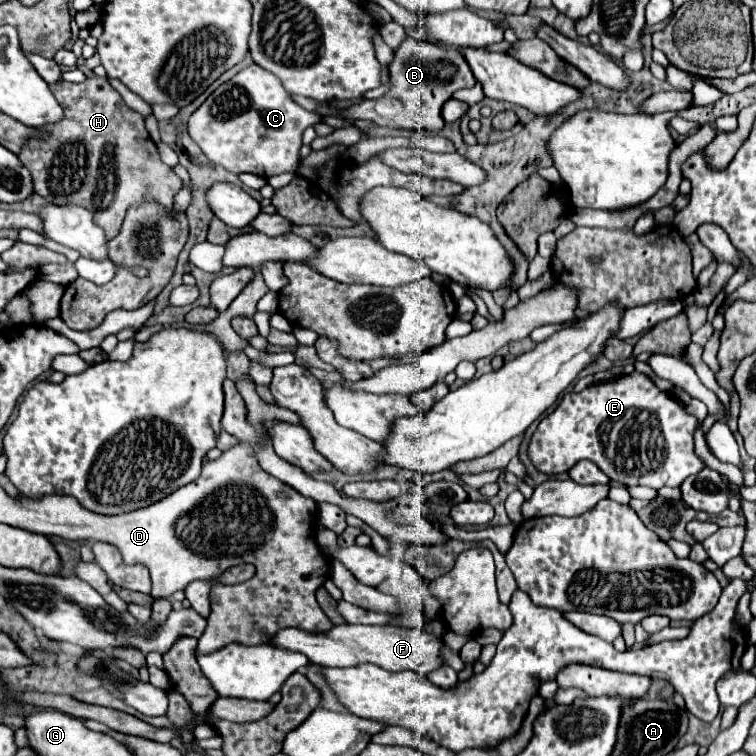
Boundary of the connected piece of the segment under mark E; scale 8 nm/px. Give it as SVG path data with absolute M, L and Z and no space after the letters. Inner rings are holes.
M632 372L608 382L592 384L582 392L568 392L556 410L538 424L528 452L534 466L546 474L568 472L578 460L586 458L598 464L614 484L648 486L658 490L662 486L680 486L688 476L704 468L702 460L694 456L692 434L696 424L696 418L686 414L676 398L672 400L668 392L658 390L648 376Z

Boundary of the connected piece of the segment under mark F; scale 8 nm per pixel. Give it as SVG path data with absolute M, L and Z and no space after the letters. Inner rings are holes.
M338 624L332 626L328 632L304 632L302 628L282 628L272 636L270 644L300 652L308 656L312 664L320 666L358 666L364 662L376 664L384 670L400 672L400 670L414 670L420 676L426 676L428 672L436 670L442 664L440 658L440 646L442 640L416 628L400 628L400 626L362 626L362 624Z

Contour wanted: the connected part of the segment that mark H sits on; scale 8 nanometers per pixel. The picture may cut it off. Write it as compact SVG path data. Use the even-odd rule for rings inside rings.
M88 78L82 84L62 80L52 84L50 90L64 108L64 118L44 126L44 136L30 140L20 152L22 164L32 172L36 194L50 204L80 204L88 208L108 240L120 232L126 208L148 196L148 186L154 188L154 200L172 208L174 194L182 188L182 180L160 160L144 128L142 114L128 108L122 96L104 78ZM102 154L104 186L98 186Z

